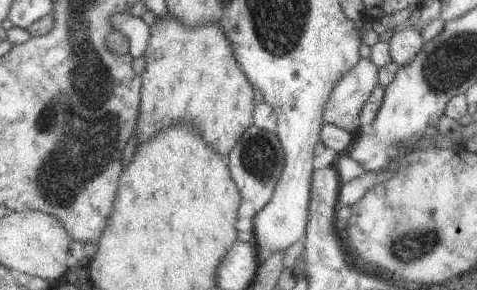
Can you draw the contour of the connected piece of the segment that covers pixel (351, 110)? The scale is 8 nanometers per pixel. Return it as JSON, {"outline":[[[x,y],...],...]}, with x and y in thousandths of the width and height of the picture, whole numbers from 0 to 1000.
{"outline":[[[753,203],[700,290],[675,376],[675,424],[751,459],[753,390],[790,293],[790,231],[769,203]]]}

